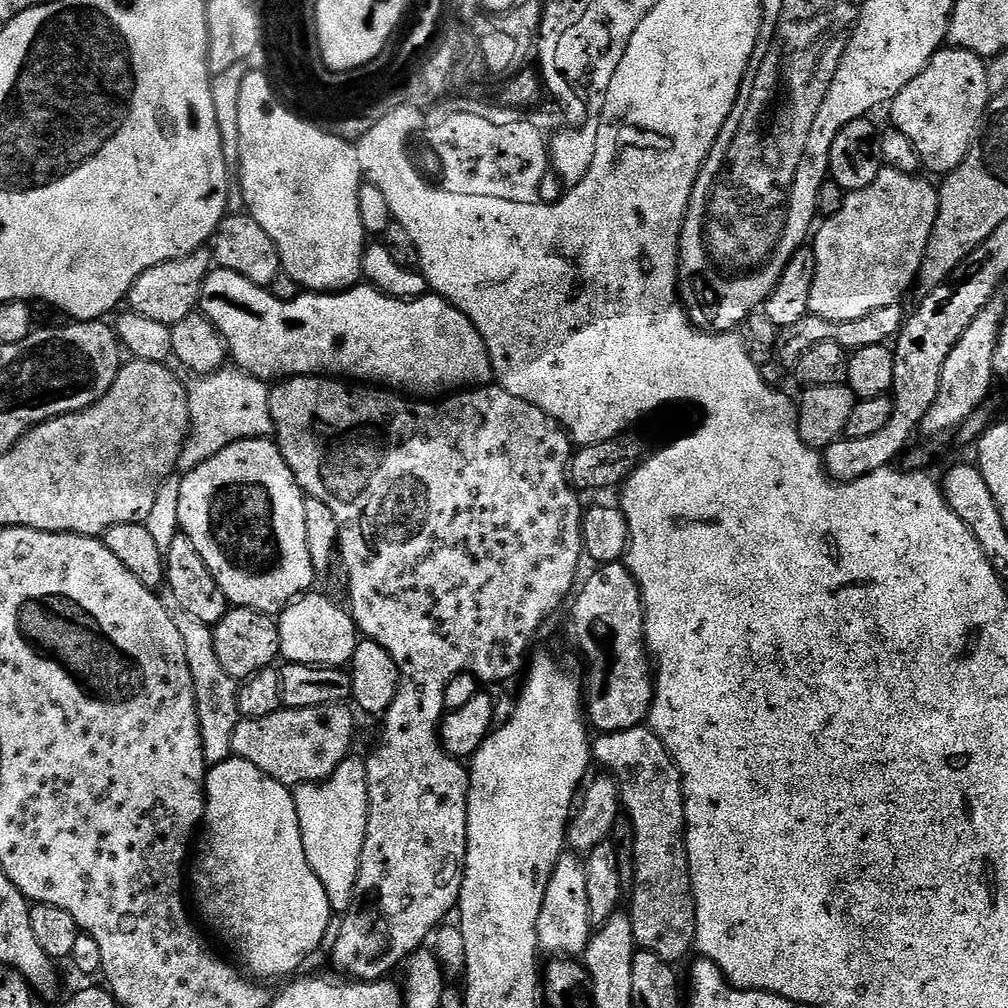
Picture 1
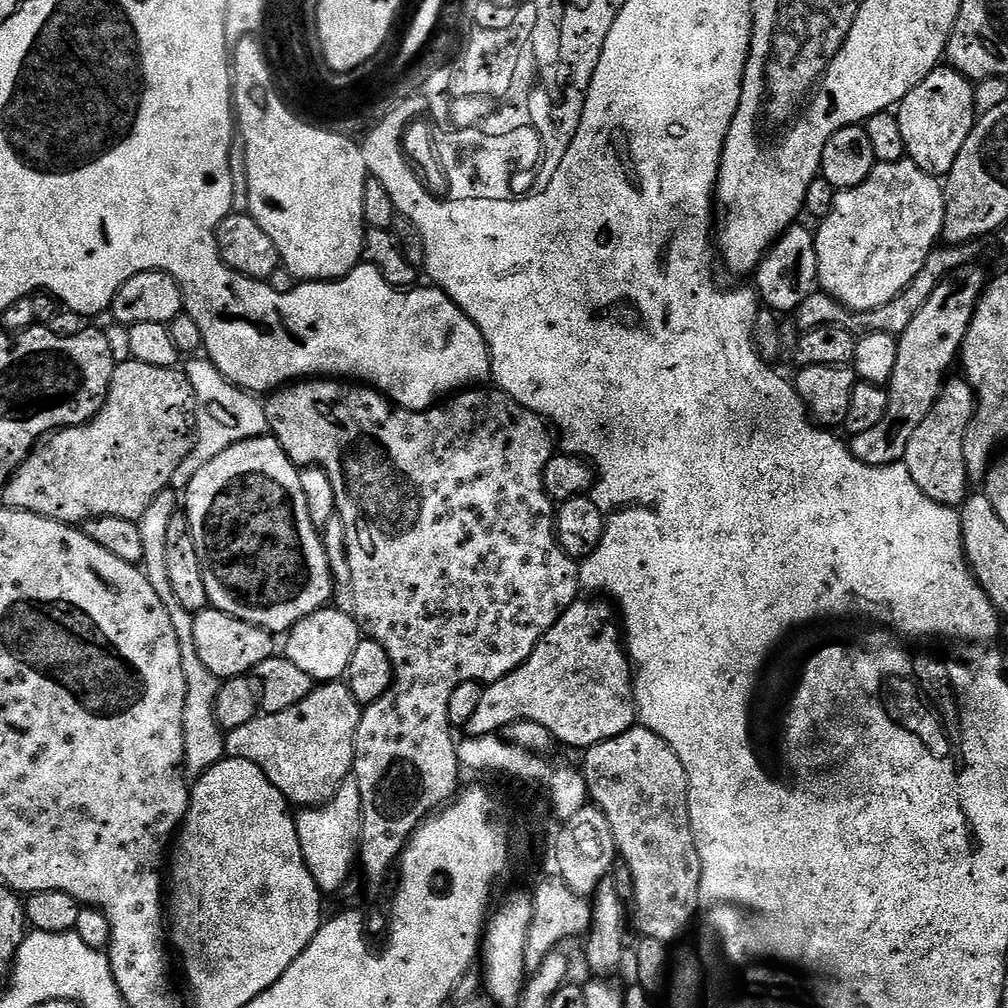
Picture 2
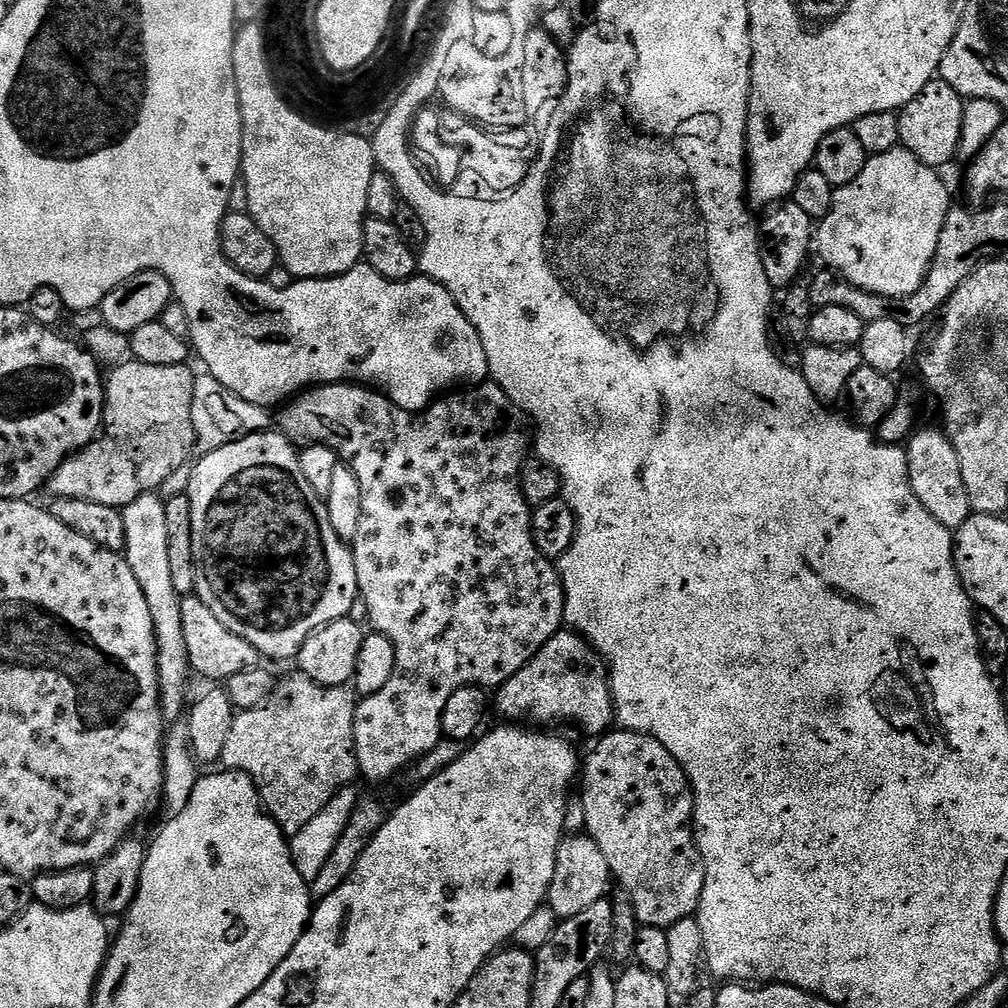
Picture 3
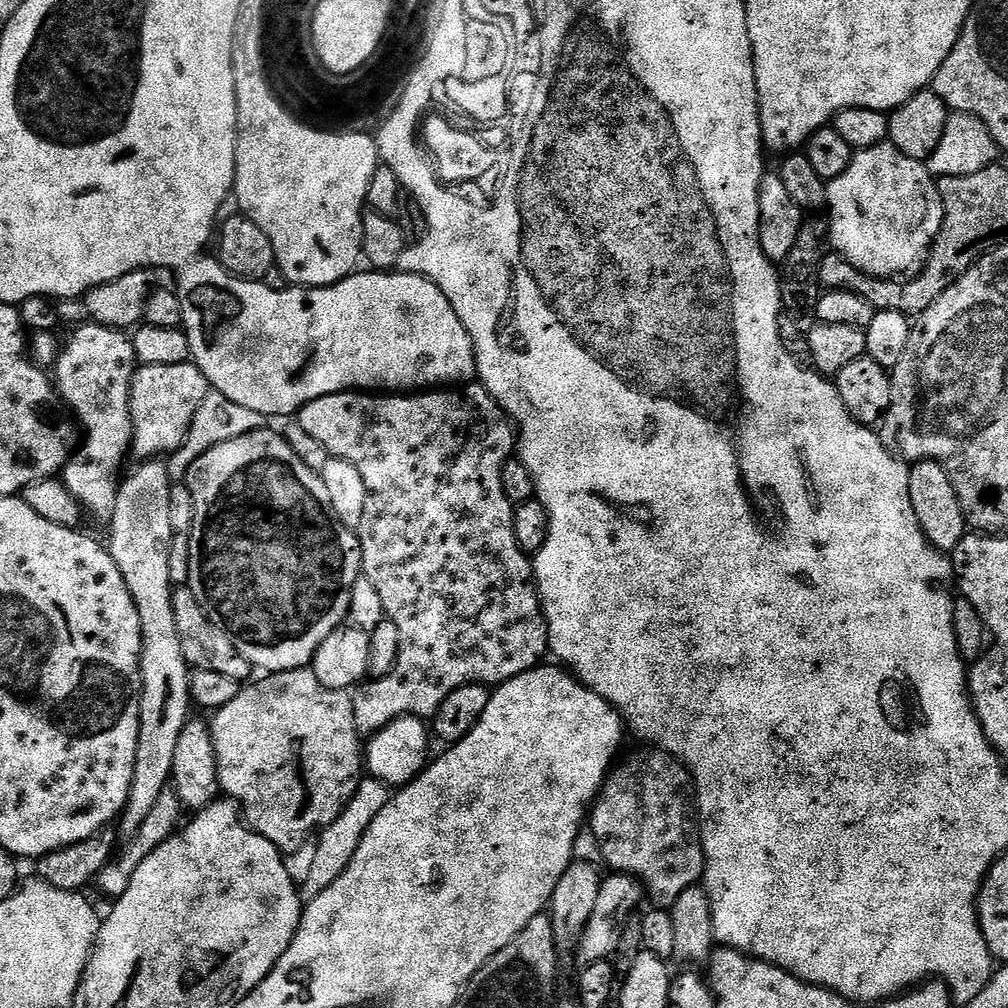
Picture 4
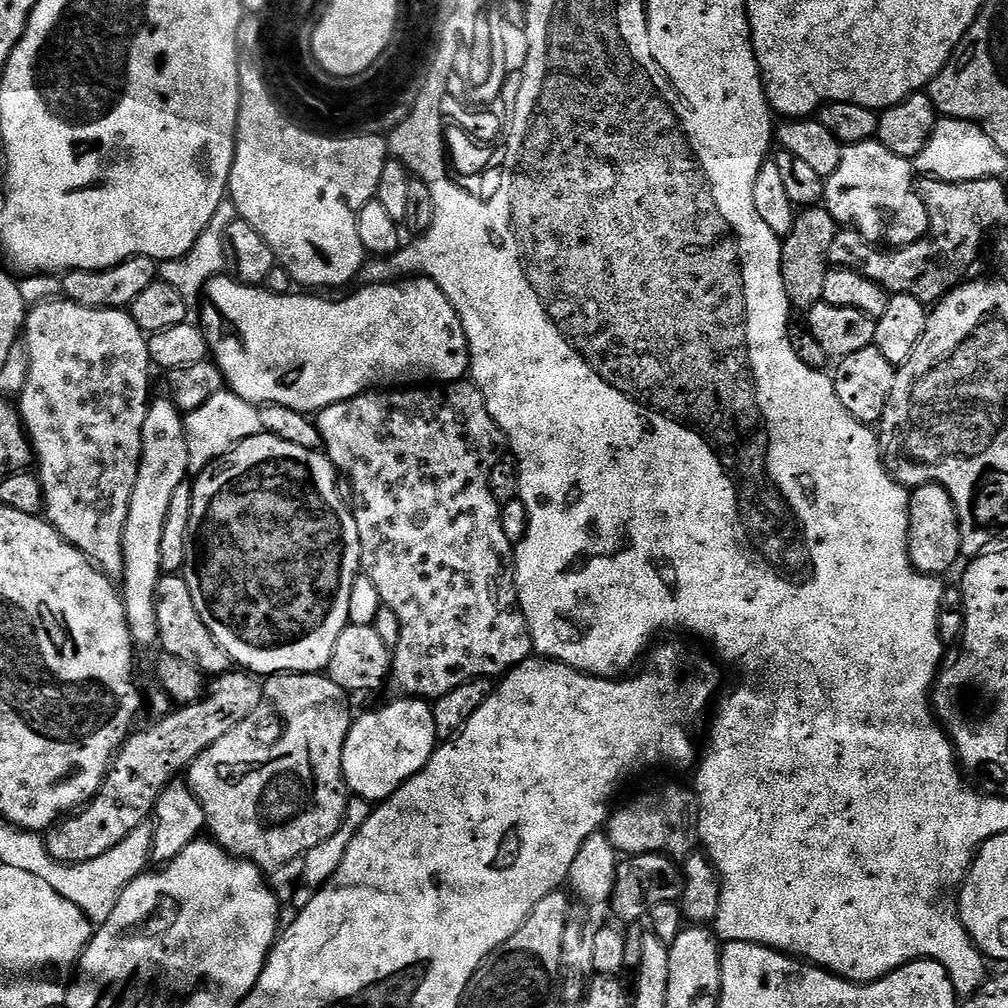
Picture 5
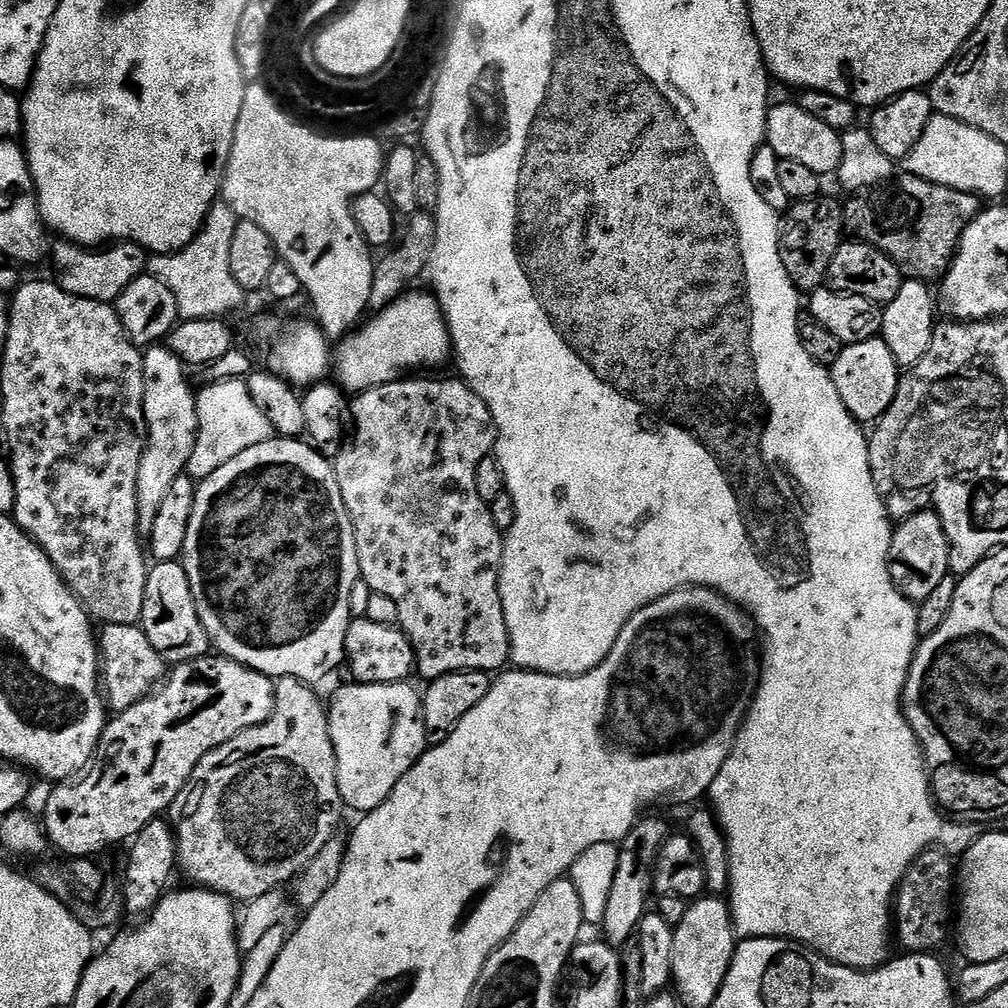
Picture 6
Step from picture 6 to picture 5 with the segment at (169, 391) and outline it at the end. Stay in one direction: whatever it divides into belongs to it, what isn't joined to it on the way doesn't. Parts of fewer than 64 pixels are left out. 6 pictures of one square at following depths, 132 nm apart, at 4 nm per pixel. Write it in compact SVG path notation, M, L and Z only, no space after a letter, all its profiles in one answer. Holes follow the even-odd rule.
M171 398L153 399L148 406L146 422L142 430L142 458L138 478L130 498L130 514L126 518L126 530L122 538L124 575L122 599L126 610L126 622L130 626L133 645L155 645L160 638L156 591L162 575L162 530L166 526L166 514L174 490L189 479L188 434L184 428L185 413L177 408Z

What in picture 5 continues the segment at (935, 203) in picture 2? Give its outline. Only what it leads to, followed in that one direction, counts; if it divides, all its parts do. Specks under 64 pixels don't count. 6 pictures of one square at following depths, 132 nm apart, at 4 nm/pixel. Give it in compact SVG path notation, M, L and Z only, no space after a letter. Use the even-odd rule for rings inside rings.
M877 139L845 147L838 170L827 177L822 204L837 225L851 226L868 240L888 246L913 244L928 232L928 211L914 187L913 161L886 150Z

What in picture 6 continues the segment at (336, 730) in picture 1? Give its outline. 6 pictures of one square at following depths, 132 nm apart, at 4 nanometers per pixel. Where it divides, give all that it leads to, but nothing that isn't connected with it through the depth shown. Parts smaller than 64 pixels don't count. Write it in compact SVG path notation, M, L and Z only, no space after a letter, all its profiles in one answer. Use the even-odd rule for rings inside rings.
M286 676L275 681L276 708L272 711L272 717L218 746L212 752L208 752L198 762L194 774L188 780L188 784L178 794L178 798L172 803L170 820L176 833L176 858L181 873L189 876L193 885L202 888L211 888L213 892L220 892L233 902L247 902L254 898L262 898L262 894L270 894L270 890L284 888L291 885L300 876L313 859L319 857L324 847L332 840L336 827L340 824L340 808L342 801L338 790L338 770L336 769L336 755L330 738L330 726L328 725L328 708L316 697L317 689L313 685L305 684L302 680L296 680L292 676Z

